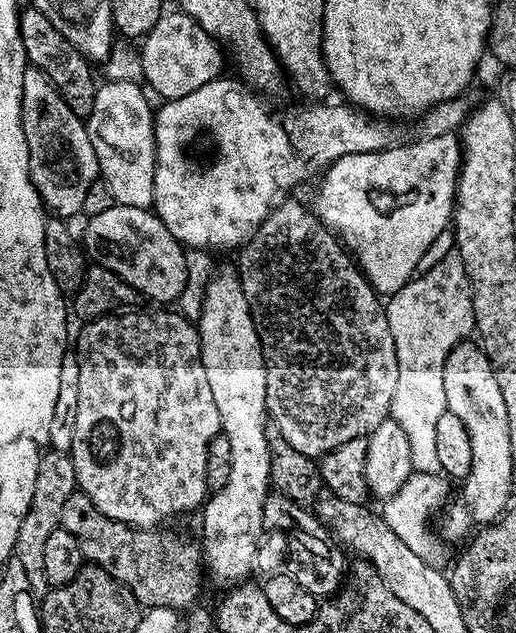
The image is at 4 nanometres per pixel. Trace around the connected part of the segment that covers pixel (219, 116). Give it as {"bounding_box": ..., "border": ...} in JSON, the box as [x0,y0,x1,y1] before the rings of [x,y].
{"bounding_box":[152,78,401,253],"border":[[[217,78],[206,82],[206,86],[198,86],[198,90],[194,90],[194,94],[186,94],[186,98],[161,103],[159,105],[161,108],[157,107],[154,112],[156,121],[156,169],[154,170],[154,198],[152,199],[154,211],[159,220],[166,226],[166,230],[170,230],[170,234],[174,234],[174,238],[188,248],[202,248],[211,250],[213,253],[220,252],[223,248],[239,249],[256,233],[258,226],[262,226],[264,219],[272,213],[272,209],[286,199],[291,193],[288,191],[291,188],[298,187],[303,180],[308,180],[311,176],[316,175],[316,177],[319,177],[334,161],[346,154],[381,152],[401,143],[400,132],[388,125],[391,123],[370,118],[369,113],[365,112],[363,108],[357,108],[347,102],[339,102],[340,104],[309,103],[312,105],[309,108],[302,109],[293,118],[292,125],[288,128],[286,121],[272,116],[271,110],[260,101],[263,99],[253,89],[249,88],[243,80],[239,78],[224,79]]]}

